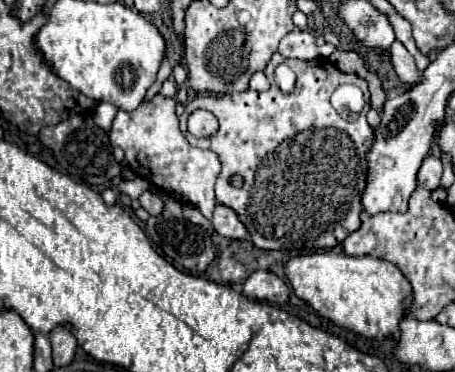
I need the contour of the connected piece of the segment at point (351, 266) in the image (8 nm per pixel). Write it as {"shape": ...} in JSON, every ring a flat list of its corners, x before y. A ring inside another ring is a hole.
{"shape":[[322,250,288,258,284,274,294,294,308,302,322,318,366,338,382,340,396,334,398,322,412,302,412,286,404,274,392,262,374,256,346,256]]}

